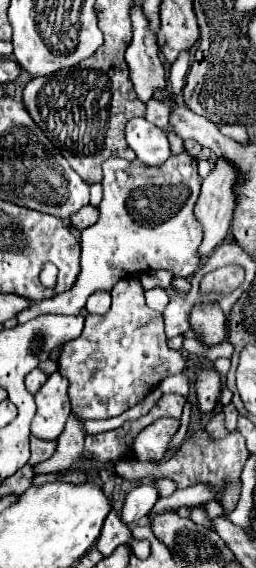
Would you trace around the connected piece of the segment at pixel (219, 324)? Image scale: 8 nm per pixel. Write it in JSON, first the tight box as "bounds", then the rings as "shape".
{"bounds":[191,305,227,345],"shape":[[[197,305],[191,313],[191,327],[201,335],[199,339],[207,345],[221,343],[227,333],[225,315],[219,305]]]}

